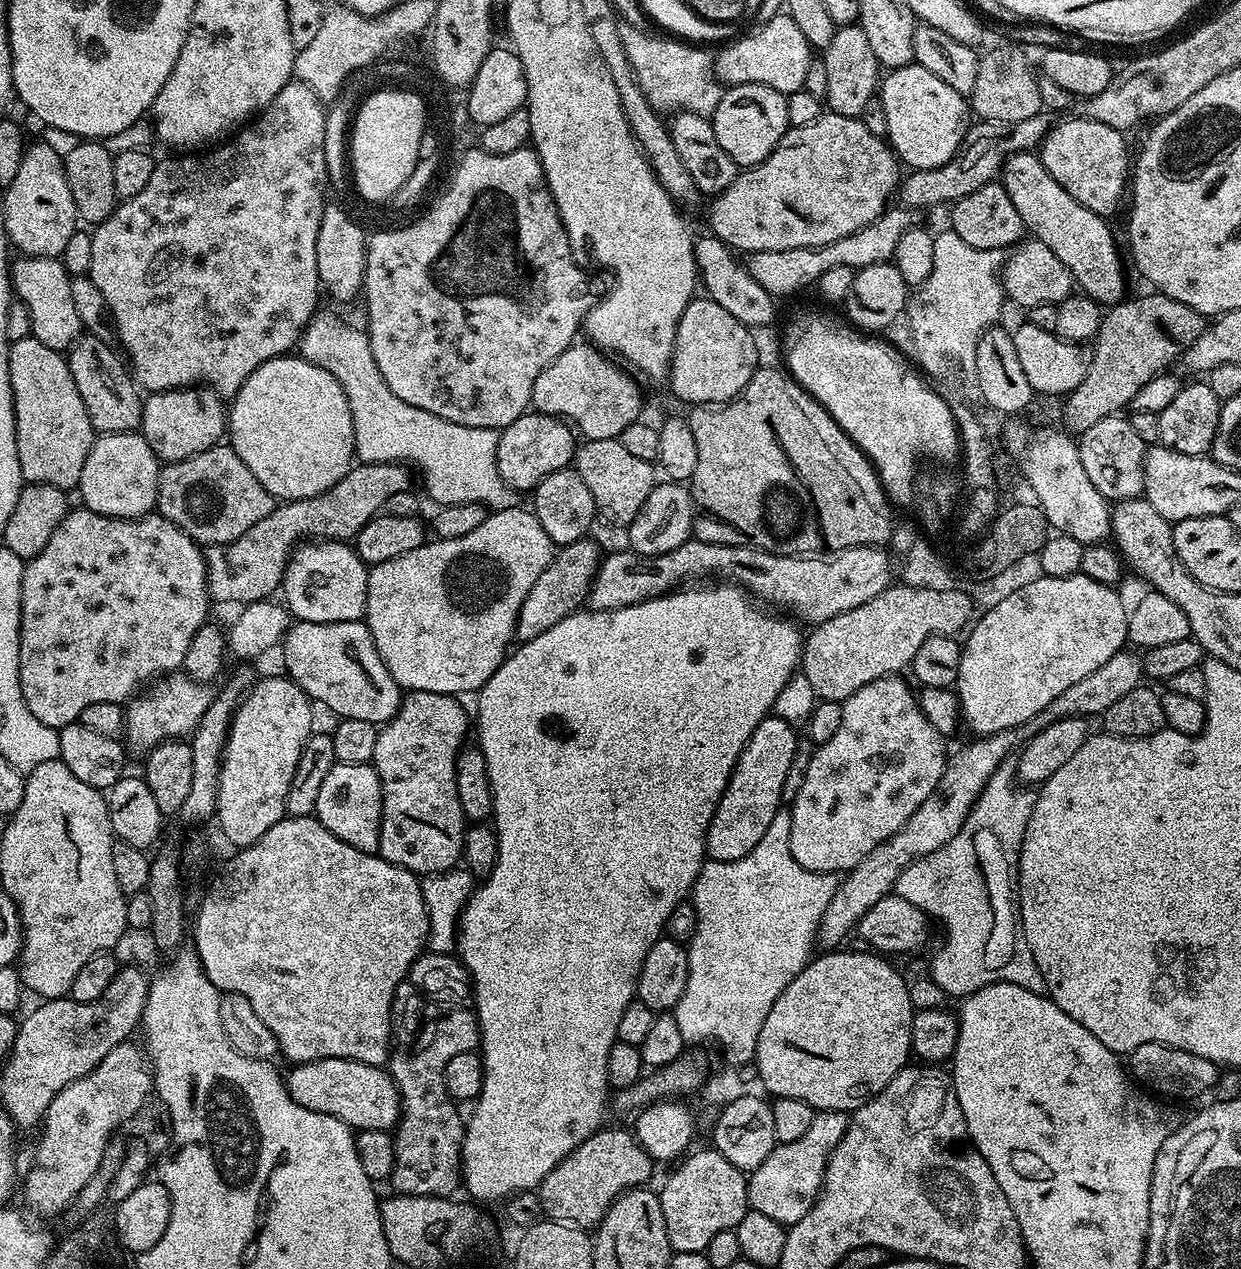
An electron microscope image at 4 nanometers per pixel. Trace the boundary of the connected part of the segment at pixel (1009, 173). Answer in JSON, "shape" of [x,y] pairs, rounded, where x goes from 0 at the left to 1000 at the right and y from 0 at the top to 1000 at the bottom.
{"shape":[[[834,119],[818,120],[807,133],[807,144],[814,159],[824,169],[826,180],[834,188],[843,191],[846,197],[862,213],[866,226],[887,241],[902,240],[907,236],[906,208],[902,206],[902,195],[896,187],[892,173],[882,165],[875,165],[872,159],[862,156],[841,132]]]}

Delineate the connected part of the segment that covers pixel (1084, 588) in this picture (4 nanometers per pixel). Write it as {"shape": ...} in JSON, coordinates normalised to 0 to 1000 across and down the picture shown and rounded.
{"shape":[[[840,452],[836,455],[807,470],[790,489],[787,488],[782,493],[780,505],[776,505],[769,548],[776,570],[787,581],[819,574],[824,569],[830,569],[853,547],[890,524],[910,507],[910,480],[907,476],[906,479],[906,473],[897,461],[882,459],[882,455],[869,452],[859,455]]]}

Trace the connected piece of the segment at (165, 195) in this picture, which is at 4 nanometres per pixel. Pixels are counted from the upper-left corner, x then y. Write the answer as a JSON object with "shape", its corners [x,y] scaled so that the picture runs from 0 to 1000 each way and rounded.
{"shape":[[[236,61],[230,68],[227,68],[227,71],[224,71],[212,88],[199,99],[194,100],[183,112],[160,121],[139,121],[136,126],[130,125],[120,145],[108,153],[108,156],[96,158],[92,166],[81,177],[77,177],[74,183],[76,198],[73,199],[71,217],[76,225],[79,225],[82,235],[85,235],[93,267],[97,267],[96,273],[98,277],[100,273],[99,280],[105,288],[106,296],[117,310],[167,304],[176,313],[186,314],[192,310],[198,298],[201,298],[208,288],[225,281],[233,280],[241,272],[245,258],[256,245],[255,236],[259,233],[256,216],[256,178],[259,178],[259,169],[263,163],[261,145],[265,144],[261,117],[262,91],[263,85],[256,74],[242,62]]]}

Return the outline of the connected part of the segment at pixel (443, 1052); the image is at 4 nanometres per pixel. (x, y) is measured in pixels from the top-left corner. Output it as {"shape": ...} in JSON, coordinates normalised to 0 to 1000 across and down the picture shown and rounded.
{"shape":[[[328,774],[322,775],[316,787],[316,820],[313,831],[312,844],[322,860],[322,882],[317,890],[316,905],[317,916],[314,928],[315,939],[326,942],[357,942],[365,942],[367,936],[372,933],[372,918],[371,907],[374,902],[375,880],[359,859],[359,853],[356,849],[356,843],[359,843],[359,837],[366,834],[366,831],[380,829],[387,822],[387,808],[383,797],[380,794],[370,791],[355,791],[346,788],[335,778]]]}

